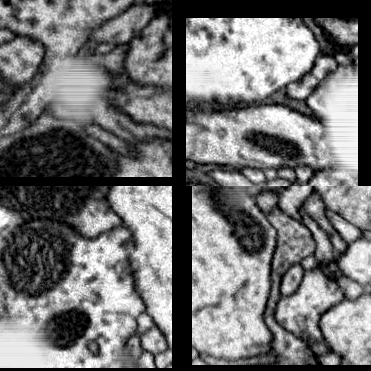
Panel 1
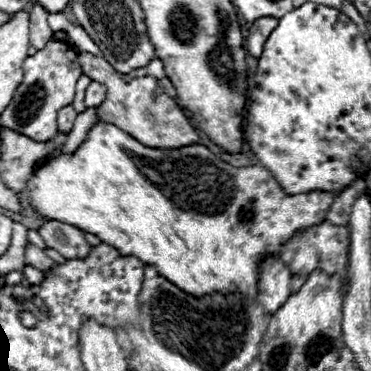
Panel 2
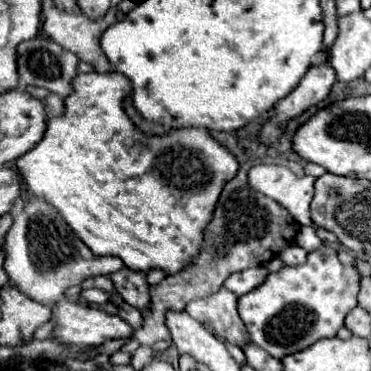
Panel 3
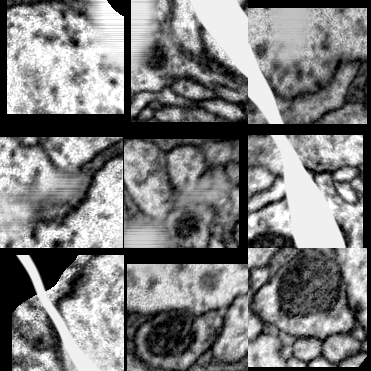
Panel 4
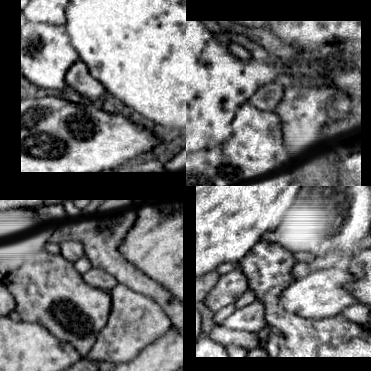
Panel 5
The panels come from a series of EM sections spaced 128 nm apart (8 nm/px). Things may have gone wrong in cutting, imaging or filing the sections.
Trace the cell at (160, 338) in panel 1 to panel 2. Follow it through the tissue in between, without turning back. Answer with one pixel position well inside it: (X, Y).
(63, 238)

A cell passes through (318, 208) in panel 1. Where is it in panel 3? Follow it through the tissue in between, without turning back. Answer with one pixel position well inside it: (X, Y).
(245, 232)

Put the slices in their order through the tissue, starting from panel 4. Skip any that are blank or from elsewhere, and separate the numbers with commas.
4, 3, 5, 2, 1

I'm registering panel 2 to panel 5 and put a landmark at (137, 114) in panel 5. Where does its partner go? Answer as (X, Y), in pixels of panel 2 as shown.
(240, 99)

